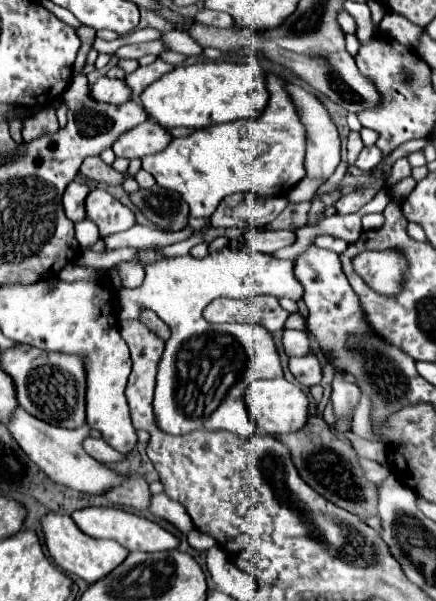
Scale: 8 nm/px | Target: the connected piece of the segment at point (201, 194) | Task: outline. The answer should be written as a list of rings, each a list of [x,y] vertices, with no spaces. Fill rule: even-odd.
[[[267,74],[265,84],[269,102],[263,116],[199,128],[189,136],[173,138],[167,150],[143,158],[143,168],[159,186],[179,192],[189,204],[189,214],[193,218],[211,216],[217,204],[229,194],[251,192],[257,196],[281,196],[303,178],[307,134],[297,106],[291,102],[283,78]]]

